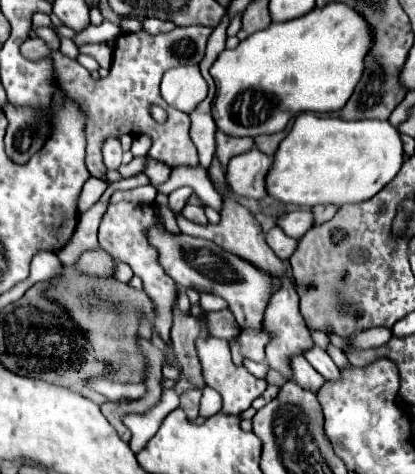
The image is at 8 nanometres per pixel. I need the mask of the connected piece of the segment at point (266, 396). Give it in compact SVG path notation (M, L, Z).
M268 385L266 391L252 403L252 407L254 407L254 409L260 409L260 407L264 407L266 403L270 403L276 395L278 395L278 387L276 387L276 385Z

